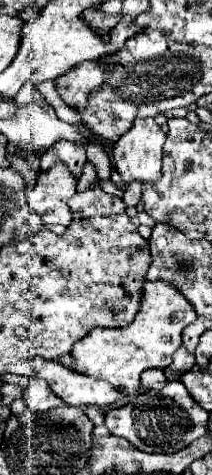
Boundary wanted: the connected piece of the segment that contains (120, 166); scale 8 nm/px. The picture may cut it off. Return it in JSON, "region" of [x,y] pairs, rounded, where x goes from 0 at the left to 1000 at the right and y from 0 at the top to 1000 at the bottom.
{"region":[[[637,251],[627,267],[590,284],[571,284],[533,309],[533,343],[590,389],[608,389],[618,381],[712,385],[750,377],[769,301],[778,301],[778,280],[722,251]]]}

